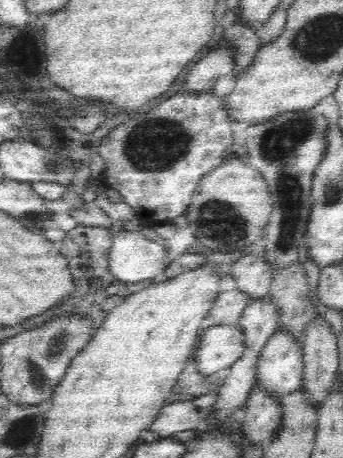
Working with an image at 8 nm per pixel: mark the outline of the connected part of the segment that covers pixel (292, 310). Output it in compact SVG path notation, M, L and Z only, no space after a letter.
M298 260L285 270L273 271L270 294L278 312L277 328L284 328L299 344L305 328L317 313L311 305L305 269Z

